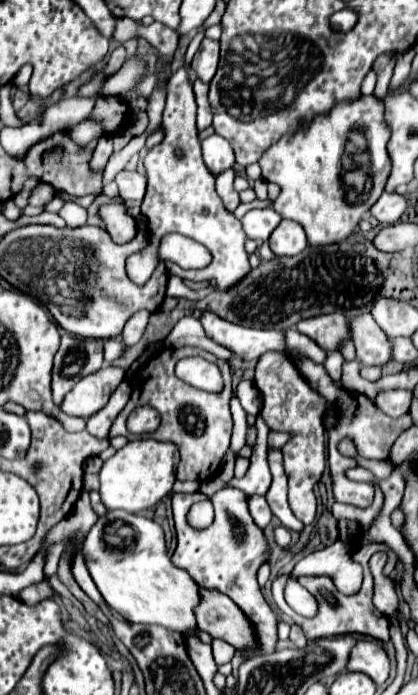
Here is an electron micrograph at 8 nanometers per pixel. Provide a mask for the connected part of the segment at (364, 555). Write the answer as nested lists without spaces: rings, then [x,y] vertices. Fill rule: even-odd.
[[[371,542],[371,544],[367,544],[367,546],[353,546],[353,552],[351,552],[351,558],[355,560],[355,562],[359,562],[361,566],[363,566],[363,572],[365,572],[365,580],[363,580],[363,588],[361,588],[361,592],[359,594],[355,594],[355,596],[343,596],[343,594],[339,594],[337,592],[337,588],[335,588],[335,584],[333,584],[333,580],[329,578],[329,576],[303,576],[303,578],[299,578],[299,582],[317,598],[317,602],[319,602],[319,612],[317,612],[317,616],[315,618],[301,618],[301,616],[295,616],[295,612],[291,612],[291,608],[287,606],[287,602],[283,600],[283,588],[285,588],[285,578],[277,578],[275,582],[273,582],[273,600],[275,600],[275,604],[279,606],[279,610],[283,612],[283,614],[287,614],[295,624],[299,624],[301,628],[303,628],[303,632],[305,632],[305,636],[309,638],[309,640],[315,640],[315,638],[325,638],[325,636],[341,636],[341,634],[367,634],[367,636],[373,636],[373,638],[377,638],[377,640],[381,640],[381,642],[387,642],[389,640],[389,620],[373,606],[373,602],[371,602],[371,598],[373,598],[373,576],[371,576],[371,572],[369,572],[369,566],[367,566],[367,562],[369,562],[369,558],[373,556],[373,552],[379,552],[379,550],[387,550],[389,552],[389,562],[387,562],[387,574],[395,568],[395,564],[399,562],[399,556],[387,546],[387,544],[377,544],[377,542]],[[321,588],[325,588],[325,590],[329,590],[331,594],[333,594],[333,598],[335,598],[335,604],[331,604],[329,600],[325,600],[323,596],[321,596]]]

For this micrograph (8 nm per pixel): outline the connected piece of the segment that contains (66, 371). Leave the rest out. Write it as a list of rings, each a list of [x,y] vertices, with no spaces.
[[[63,334],[53,366],[55,406],[61,406],[65,396],[73,390],[73,386],[85,376],[101,370],[101,366],[103,366],[103,340],[89,340]]]

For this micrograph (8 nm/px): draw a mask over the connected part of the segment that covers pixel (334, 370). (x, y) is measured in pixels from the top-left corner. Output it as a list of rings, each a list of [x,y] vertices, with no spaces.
[[[329,352],[325,360],[325,370],[333,380],[341,380],[341,366],[343,366],[343,356],[339,352]]]

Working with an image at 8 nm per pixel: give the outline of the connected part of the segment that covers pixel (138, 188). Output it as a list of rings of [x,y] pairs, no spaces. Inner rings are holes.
[[[123,170],[115,176],[115,182],[119,186],[119,196],[129,202],[129,200],[143,200],[145,196],[145,178],[139,176],[137,172]]]

